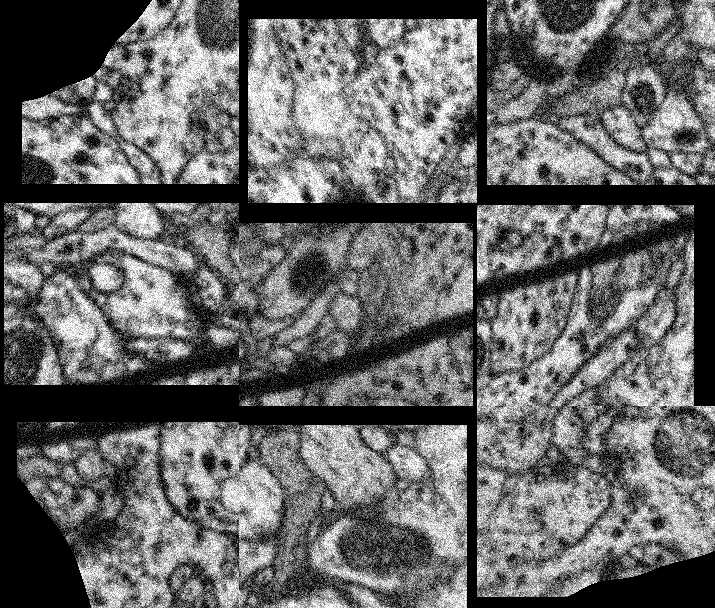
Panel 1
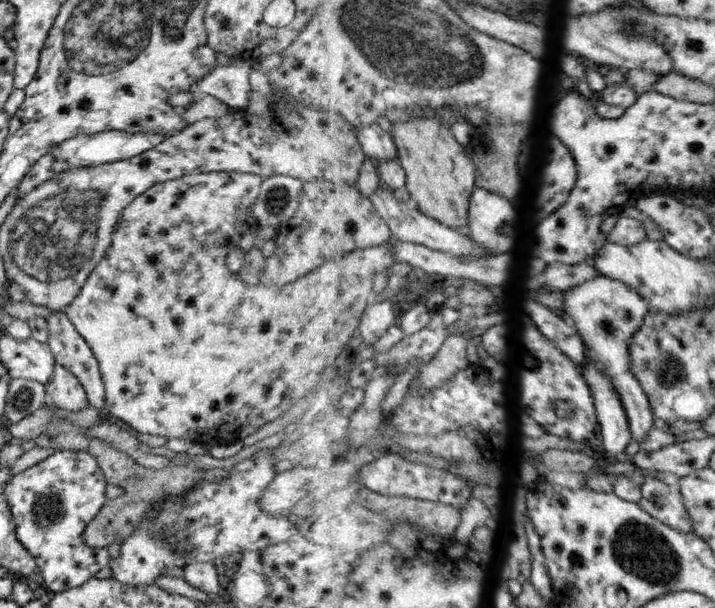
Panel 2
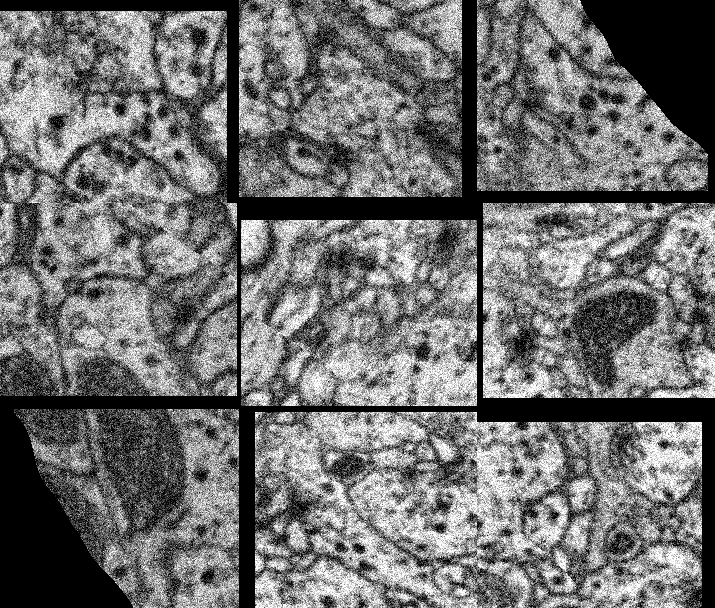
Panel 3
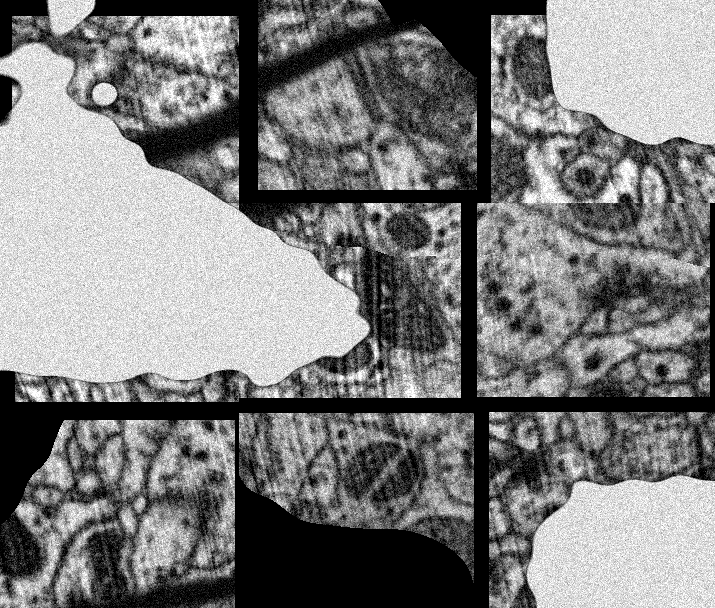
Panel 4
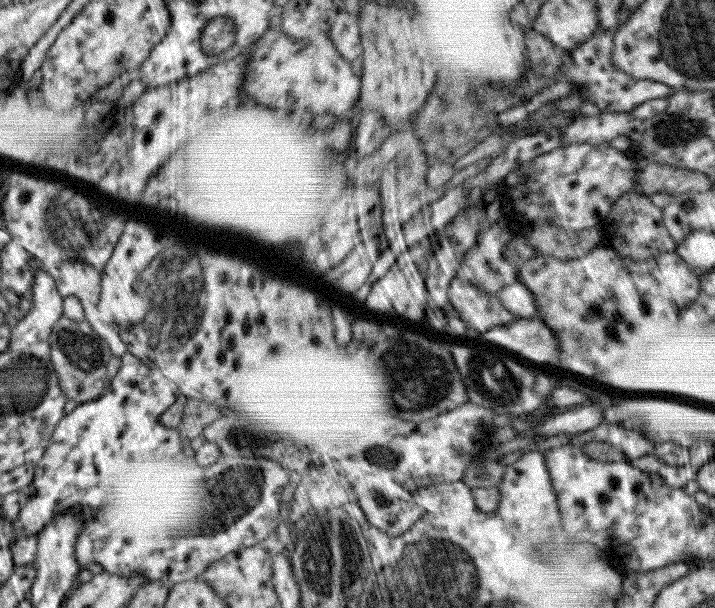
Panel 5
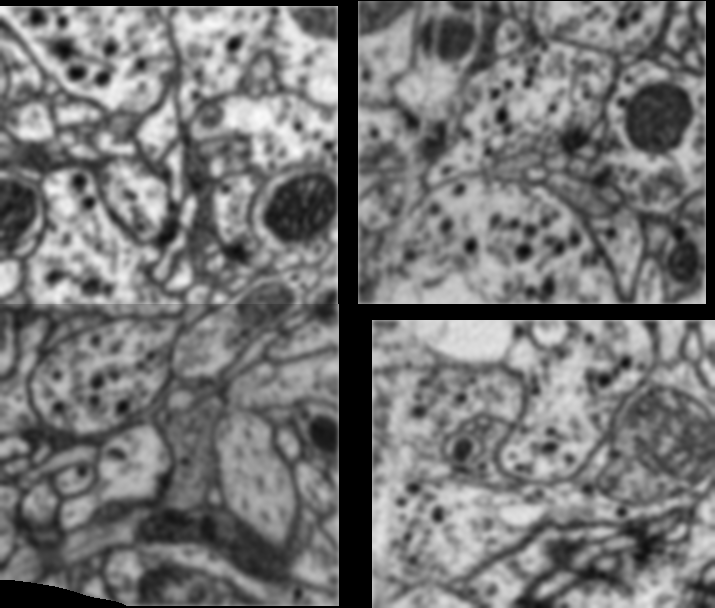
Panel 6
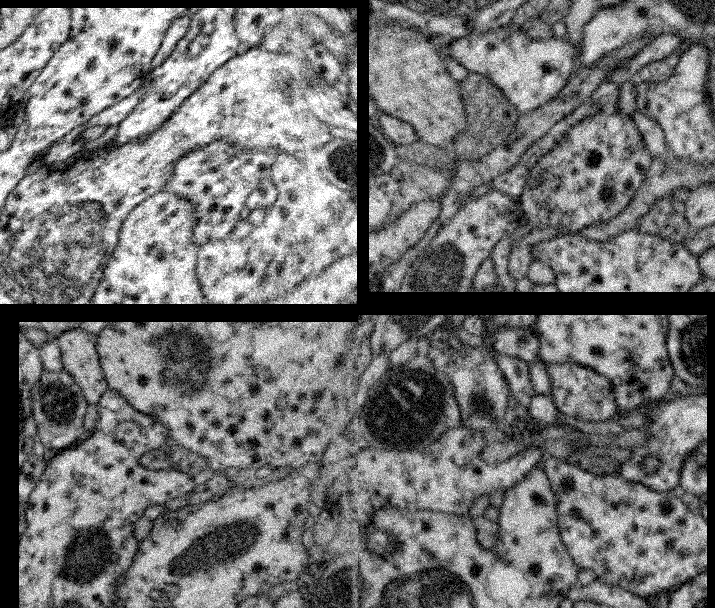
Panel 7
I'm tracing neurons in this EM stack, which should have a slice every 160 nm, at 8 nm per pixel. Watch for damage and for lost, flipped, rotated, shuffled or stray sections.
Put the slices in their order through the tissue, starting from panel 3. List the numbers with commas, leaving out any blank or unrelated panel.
3, 2, 1, 6, 7, 5, 4

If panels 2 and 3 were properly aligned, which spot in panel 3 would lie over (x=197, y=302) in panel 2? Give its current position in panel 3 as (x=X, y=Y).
(x=476, y=468)

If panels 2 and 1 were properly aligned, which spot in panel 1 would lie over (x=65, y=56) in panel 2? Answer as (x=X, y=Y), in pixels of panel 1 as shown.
(x=714, y=410)

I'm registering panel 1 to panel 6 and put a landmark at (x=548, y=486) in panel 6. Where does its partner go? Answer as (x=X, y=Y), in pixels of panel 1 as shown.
(x=547, y=357)

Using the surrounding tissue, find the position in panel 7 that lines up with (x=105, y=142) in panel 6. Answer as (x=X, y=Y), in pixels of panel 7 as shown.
(x=615, y=443)

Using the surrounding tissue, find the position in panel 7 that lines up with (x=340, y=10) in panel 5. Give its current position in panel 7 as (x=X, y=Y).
(x=321, y=31)

